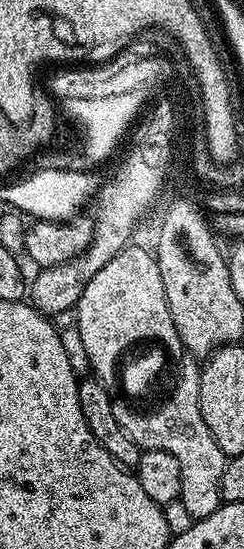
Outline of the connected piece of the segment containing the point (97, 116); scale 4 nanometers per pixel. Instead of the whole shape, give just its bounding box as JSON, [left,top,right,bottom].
[37,55,170,172]

